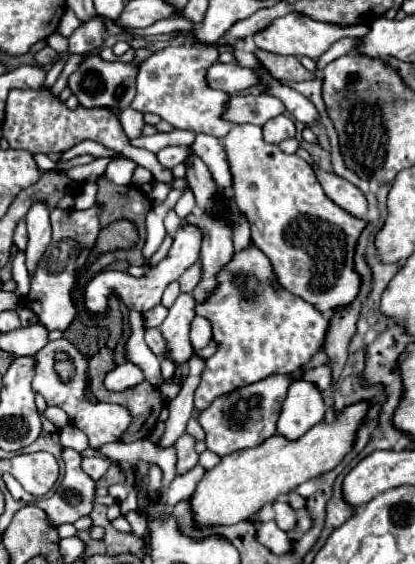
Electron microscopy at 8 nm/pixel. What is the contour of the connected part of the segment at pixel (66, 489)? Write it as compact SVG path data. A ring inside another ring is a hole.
M74 449L62 451L62 461L66 463L64 479L56 491L56 495L36 501L36 505L46 513L50 525L74 523L76 519L88 515L94 507L94 491L96 483L82 473L80 453Z

